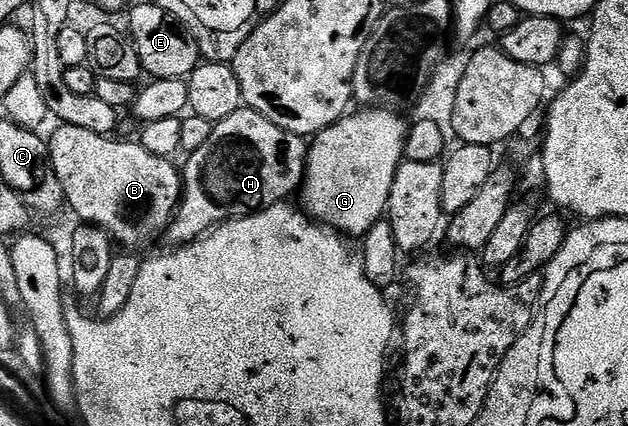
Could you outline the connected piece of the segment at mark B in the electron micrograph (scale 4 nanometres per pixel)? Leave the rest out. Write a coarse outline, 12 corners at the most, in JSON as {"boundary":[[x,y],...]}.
{"boundary":[[82,126],[50,159],[67,207],[121,249],[167,233],[182,172]]}

